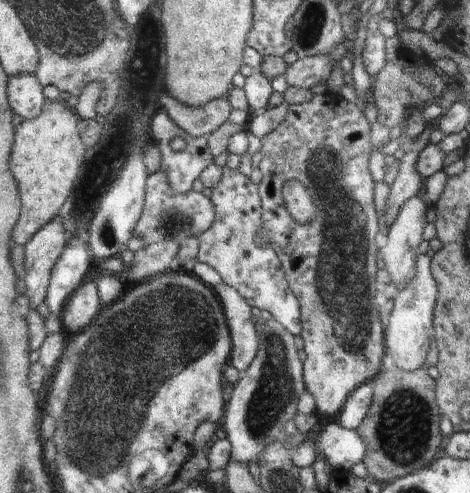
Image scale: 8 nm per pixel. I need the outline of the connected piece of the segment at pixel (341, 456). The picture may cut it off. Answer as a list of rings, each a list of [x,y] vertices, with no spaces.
[[[332,421],[323,427],[319,424],[307,432],[305,440],[313,442],[317,456],[326,459],[333,470],[350,471],[354,464],[362,462],[367,456],[367,445],[358,433],[352,429],[340,428]]]

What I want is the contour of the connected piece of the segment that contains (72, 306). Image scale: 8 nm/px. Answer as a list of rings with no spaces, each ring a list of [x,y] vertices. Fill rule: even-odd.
[[[89,280],[86,284],[81,284],[69,299],[61,318],[72,332],[80,332],[82,328],[92,324],[100,310],[102,299],[99,284]]]

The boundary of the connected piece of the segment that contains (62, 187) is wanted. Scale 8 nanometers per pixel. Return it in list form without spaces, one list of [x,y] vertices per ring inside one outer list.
[[[47,99],[44,112],[36,120],[26,120],[16,134],[16,152],[12,156],[12,170],[20,180],[24,192],[24,220],[16,228],[16,242],[28,244],[40,230],[60,216],[64,205],[87,162],[87,150],[82,134],[82,116],[62,100]]]

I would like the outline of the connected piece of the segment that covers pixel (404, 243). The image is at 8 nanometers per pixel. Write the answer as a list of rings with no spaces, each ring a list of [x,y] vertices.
[[[422,184],[420,192],[404,203],[395,223],[383,236],[381,258],[386,264],[385,269],[390,275],[390,282],[396,284],[398,290],[415,277],[416,259],[421,255],[418,248],[420,248],[420,243],[423,241],[422,232],[424,232],[424,227],[429,223],[426,219],[426,211],[429,208],[427,196],[424,194],[424,184]]]

